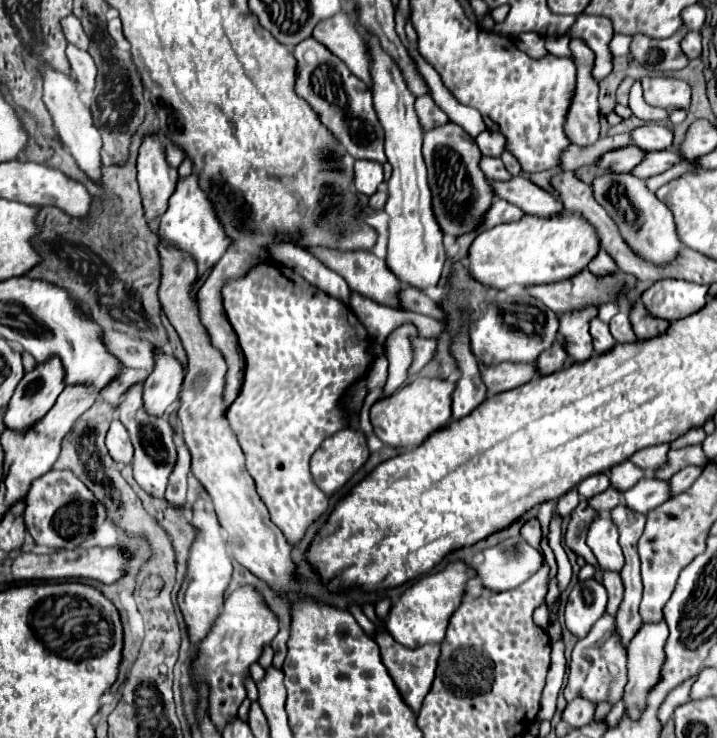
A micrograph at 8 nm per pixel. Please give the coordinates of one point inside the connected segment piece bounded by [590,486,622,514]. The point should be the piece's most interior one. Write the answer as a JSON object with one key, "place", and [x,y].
{"place":[611,498]}

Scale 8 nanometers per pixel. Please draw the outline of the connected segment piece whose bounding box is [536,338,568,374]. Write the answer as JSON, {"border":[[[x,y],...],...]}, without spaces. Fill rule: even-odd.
{"border":[[[556,338],[554,344],[552,344],[552,348],[548,348],[544,354],[540,354],[536,366],[538,366],[538,370],[542,374],[552,374],[552,372],[556,372],[556,370],[562,368],[562,364],[564,364],[566,358],[568,358],[568,354],[564,350],[564,340]]]}

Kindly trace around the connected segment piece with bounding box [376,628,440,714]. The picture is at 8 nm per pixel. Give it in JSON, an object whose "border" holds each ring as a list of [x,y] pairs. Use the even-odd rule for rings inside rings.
{"border":[[[380,628],[376,630],[376,642],[380,646],[382,662],[388,668],[400,696],[410,706],[410,710],[418,714],[420,702],[424,700],[424,694],[428,694],[428,690],[432,686],[432,678],[434,678],[434,670],[436,670],[436,658],[440,654],[440,644],[420,646],[420,648],[406,648],[406,646],[400,646],[386,630],[380,630]]]}

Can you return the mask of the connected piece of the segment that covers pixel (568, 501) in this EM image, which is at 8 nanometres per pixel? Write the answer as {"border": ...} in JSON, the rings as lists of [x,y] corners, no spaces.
{"border":[[[570,490],[568,494],[564,494],[564,498],[560,498],[560,502],[556,502],[556,508],[554,508],[554,514],[558,514],[560,518],[568,518],[570,512],[578,506],[578,492],[576,490]]]}

